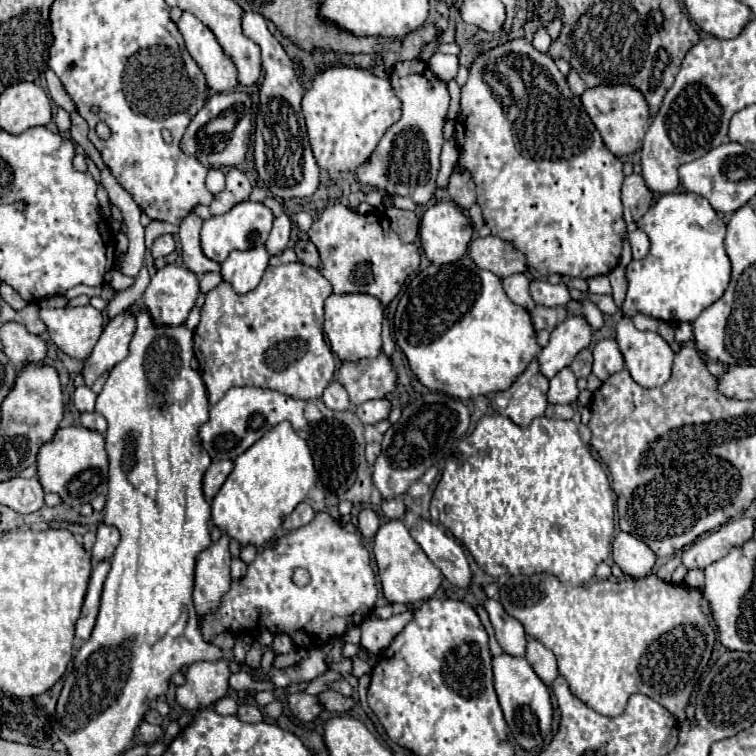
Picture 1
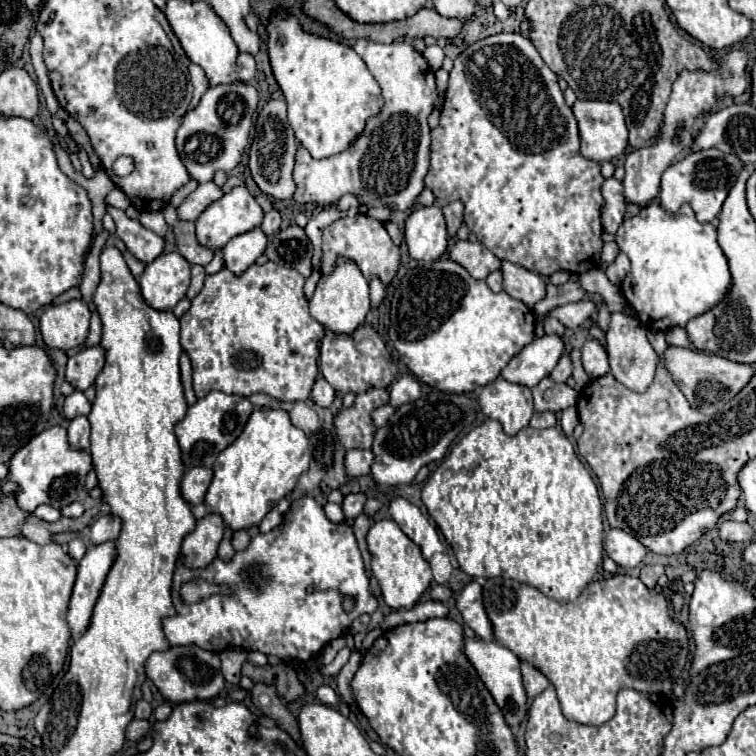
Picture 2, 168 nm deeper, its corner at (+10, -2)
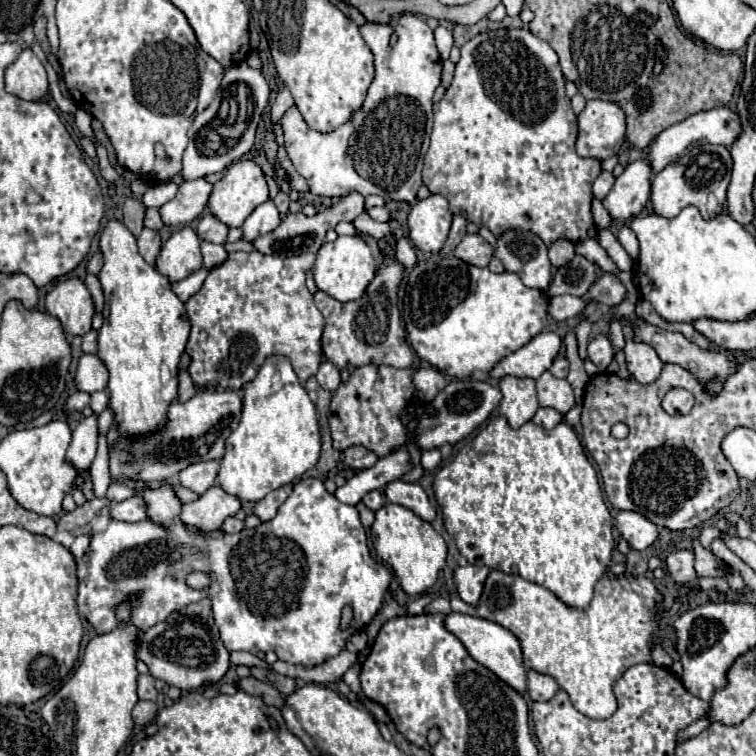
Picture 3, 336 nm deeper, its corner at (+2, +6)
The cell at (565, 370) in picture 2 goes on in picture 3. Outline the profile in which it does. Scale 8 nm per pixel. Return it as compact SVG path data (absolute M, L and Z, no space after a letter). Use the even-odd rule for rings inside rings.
M558 357L558 359L554 359L554 363L550 365L550 369L548 369L556 379L566 379L566 375L568 375L568 361L564 359L564 357Z

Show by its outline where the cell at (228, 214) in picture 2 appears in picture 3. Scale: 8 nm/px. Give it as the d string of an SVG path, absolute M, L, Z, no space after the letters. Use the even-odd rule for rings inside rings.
M242 159L242 161L234 161L228 167L228 171L224 173L224 177L214 183L214 189L212 189L210 201L208 201L208 209L220 221L226 221L228 227L240 227L246 221L246 217L266 199L268 199L268 185L266 185L260 165L254 163L252 159Z

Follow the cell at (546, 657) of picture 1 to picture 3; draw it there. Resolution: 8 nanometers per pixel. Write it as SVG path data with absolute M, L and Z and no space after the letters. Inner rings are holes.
M528 671L526 677L528 677L528 695L532 701L550 701L556 695L558 683L552 677L536 671Z

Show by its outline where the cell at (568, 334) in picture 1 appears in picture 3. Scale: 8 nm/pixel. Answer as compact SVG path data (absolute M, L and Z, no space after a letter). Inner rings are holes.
M542 331L530 343L526 343L524 347L510 353L500 363L496 363L488 375L492 379L502 379L506 375L538 379L544 371L548 371L558 349L560 349L560 337L552 331Z

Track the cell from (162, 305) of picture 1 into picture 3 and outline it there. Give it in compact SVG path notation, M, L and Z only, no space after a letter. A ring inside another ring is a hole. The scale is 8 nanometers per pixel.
M182 227L170 235L170 239L162 245L156 267L162 275L176 283L186 279L190 273L202 267L200 239L192 227Z

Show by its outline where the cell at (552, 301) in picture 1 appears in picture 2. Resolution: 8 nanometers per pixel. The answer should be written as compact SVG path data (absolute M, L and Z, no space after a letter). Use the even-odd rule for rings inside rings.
M504 261L500 271L504 275L504 291L510 297L522 301L526 307L532 309L546 297L546 281L538 273L522 269L510 261Z

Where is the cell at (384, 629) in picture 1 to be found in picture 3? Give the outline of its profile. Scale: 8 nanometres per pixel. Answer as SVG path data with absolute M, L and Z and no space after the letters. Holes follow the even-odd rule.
M490 571L484 591L476 607L472 605L456 605L454 611L470 613L476 617L490 619L508 631L512 631L522 647L524 667L534 669L538 673L550 675L556 679L560 689L564 689L572 701L572 705L590 719L606 719L616 711L616 697L612 693L612 685L622 673L636 663L652 661L650 647L656 643L658 631L658 617L656 617L656 603L662 603L654 583L646 577L602 577L594 589L594 597L588 609L572 609L564 605L556 595L548 589L524 581L518 575L506 575L502 571Z

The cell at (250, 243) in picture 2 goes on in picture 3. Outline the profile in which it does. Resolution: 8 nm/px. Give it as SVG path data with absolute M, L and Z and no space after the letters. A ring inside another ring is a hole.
M268 199L268 201L264 201L262 205L258 205L258 207L248 215L248 219L244 221L244 225L242 225L244 239L246 239L246 241L252 241L254 237L260 237L260 235L266 235L266 233L274 231L278 225L280 225L278 209L276 209L274 201Z

